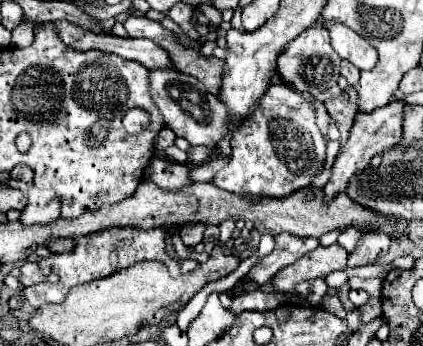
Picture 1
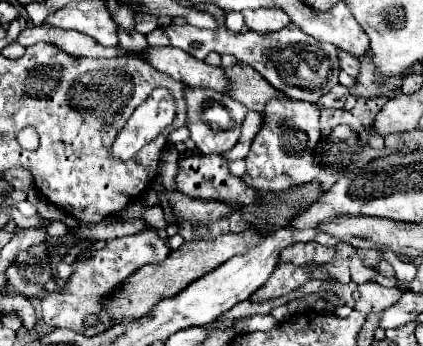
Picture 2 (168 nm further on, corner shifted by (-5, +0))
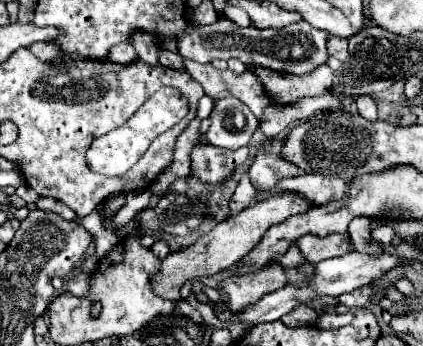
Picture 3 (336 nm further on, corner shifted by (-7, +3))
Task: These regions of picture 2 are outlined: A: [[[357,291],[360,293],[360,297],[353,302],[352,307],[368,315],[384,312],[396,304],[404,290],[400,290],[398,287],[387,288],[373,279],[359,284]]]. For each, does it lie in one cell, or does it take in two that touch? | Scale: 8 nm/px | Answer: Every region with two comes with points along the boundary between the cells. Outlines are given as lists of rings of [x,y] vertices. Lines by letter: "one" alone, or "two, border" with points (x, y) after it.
A: one

